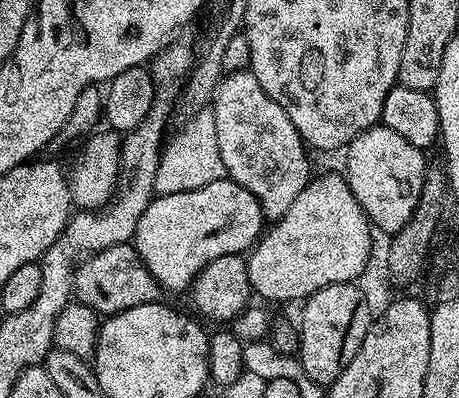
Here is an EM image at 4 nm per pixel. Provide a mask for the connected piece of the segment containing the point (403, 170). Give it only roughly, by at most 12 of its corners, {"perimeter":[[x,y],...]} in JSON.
{"perimeter":[[380,123],[345,146],[345,176],[368,221],[401,231],[429,168]]}

